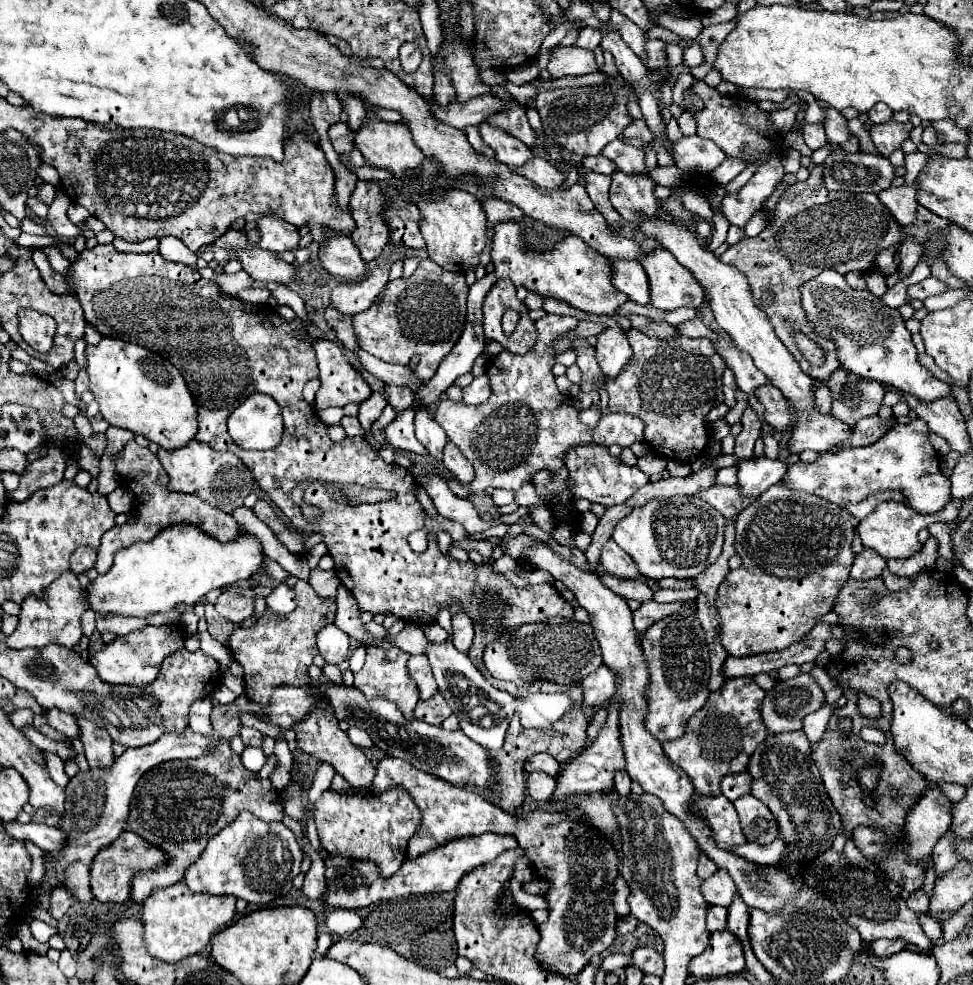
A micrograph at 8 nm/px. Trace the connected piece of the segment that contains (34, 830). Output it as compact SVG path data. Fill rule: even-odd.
M4 823L4 829L8 831L8 835L12 835L12 839L20 839L20 841L32 841L34 845L38 845L42 851L54 851L60 849L64 843L64 833L58 827L48 827L42 823Z

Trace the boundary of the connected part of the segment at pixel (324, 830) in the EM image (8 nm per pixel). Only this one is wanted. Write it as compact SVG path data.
M392 787L380 795L340 795L328 789L314 803L314 821L322 847L330 855L374 861L378 865L380 877L386 879L392 877L404 863L408 841L420 829L422 815L412 795L408 795L408 791L402 791L400 787Z

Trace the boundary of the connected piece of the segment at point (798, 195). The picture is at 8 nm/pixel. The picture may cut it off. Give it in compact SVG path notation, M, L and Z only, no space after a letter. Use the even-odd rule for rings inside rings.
M814 165L806 181L794 183L780 195L774 209L774 225L770 221L760 235L730 245L720 259L732 267L738 267L738 271L746 275L756 301L760 301L764 291L772 291L776 295L776 301L772 305L762 303L760 307L774 325L776 335L807 375L812 379L828 379L832 371L840 367L837 347L834 341L816 334L808 323L808 315L804 313L800 303L800 287L824 269L834 269L840 275L848 275L852 271L876 271L874 261L880 251L888 247L900 247L908 237L924 245L936 231L942 231L948 225L950 223L944 217L938 217L926 207L918 205L916 223L910 223L910 227L900 227L900 223L892 219L892 213L878 199L878 195L848 195L846 191L828 191L824 187L824 165ZM784 319L792 319L810 339L822 345L826 353L826 363L822 367L812 367L804 359L804 355L794 345L794 339L784 325Z

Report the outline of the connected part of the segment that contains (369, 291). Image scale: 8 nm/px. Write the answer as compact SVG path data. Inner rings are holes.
M374 269L370 277L358 283L342 283L332 291L332 307L336 307L344 315L356 315L372 307L374 297L388 283L386 269Z

